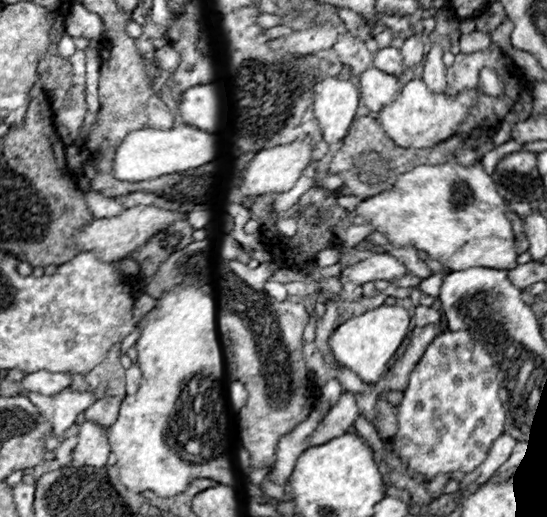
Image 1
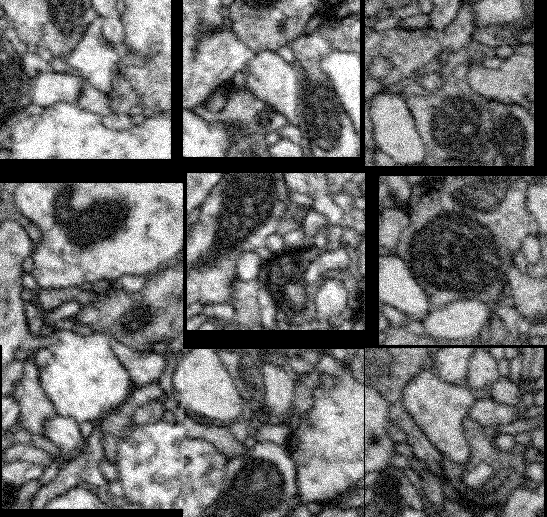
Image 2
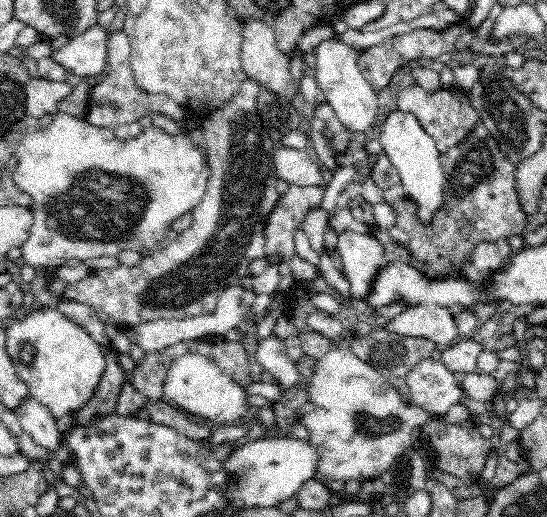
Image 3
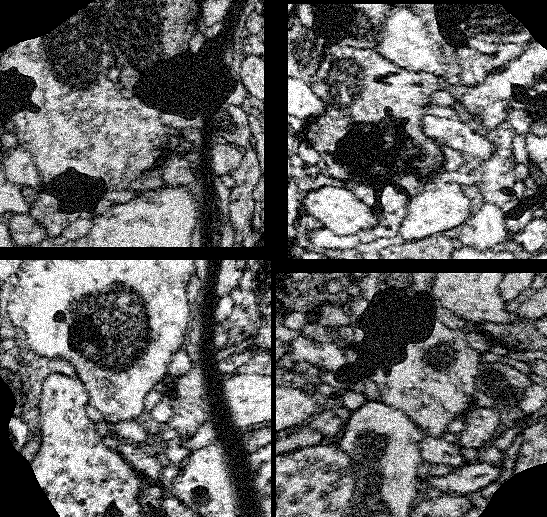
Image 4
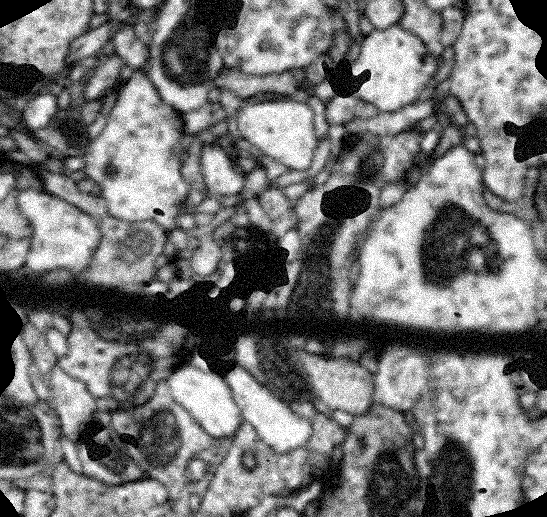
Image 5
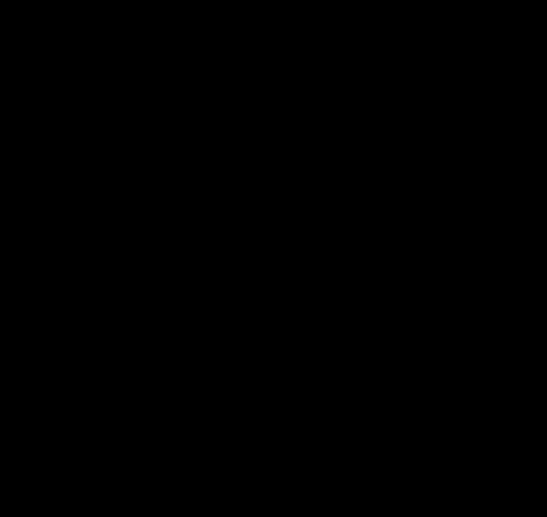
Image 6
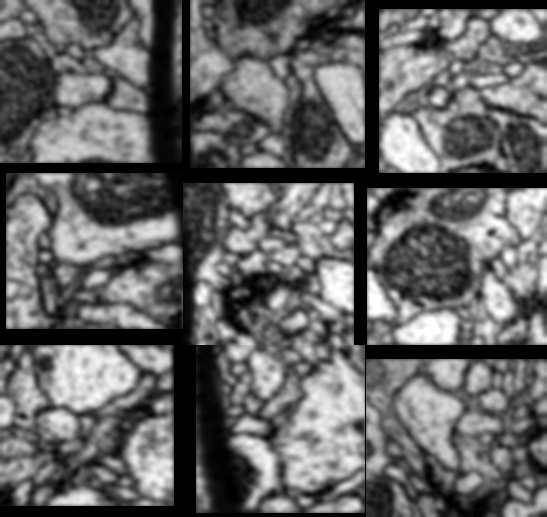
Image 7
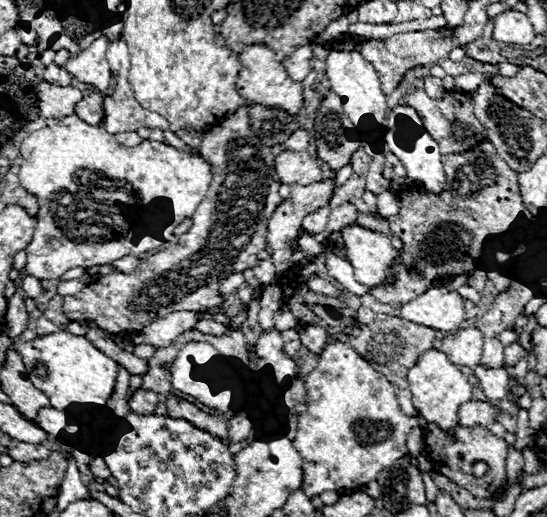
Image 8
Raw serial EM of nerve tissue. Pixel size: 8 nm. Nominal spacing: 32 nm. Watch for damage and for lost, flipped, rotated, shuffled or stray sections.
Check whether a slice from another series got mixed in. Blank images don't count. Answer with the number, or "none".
none

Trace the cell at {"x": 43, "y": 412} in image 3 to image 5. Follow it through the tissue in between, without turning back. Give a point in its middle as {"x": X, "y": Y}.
{"x": 383, "y": 12}

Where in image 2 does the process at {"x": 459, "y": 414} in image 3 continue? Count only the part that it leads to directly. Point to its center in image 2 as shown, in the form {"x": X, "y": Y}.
{"x": 490, "y": 414}

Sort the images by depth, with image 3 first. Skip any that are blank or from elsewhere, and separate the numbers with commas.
3, 8, 4, 1, 7, 5, 2

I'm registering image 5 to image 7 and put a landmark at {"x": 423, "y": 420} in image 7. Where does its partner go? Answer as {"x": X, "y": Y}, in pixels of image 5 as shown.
{"x": 66, "y": 229}

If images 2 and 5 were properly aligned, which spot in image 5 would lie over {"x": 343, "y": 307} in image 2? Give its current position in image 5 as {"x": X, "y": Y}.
{"x": 190, "y": 257}

